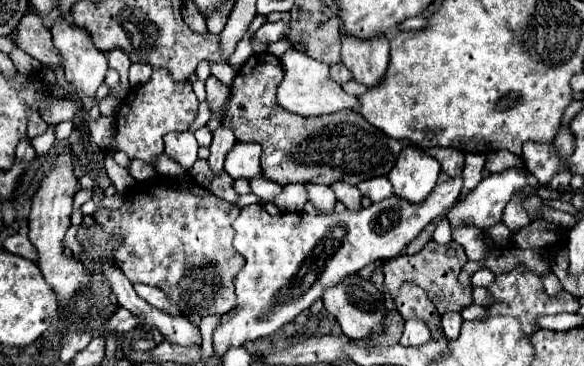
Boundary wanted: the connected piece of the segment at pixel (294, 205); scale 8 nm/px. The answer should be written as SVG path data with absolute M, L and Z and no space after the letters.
M287 184L273 200L273 204L281 212L301 212L305 202L307 202L307 186L305 184Z

